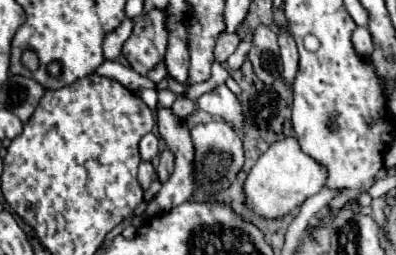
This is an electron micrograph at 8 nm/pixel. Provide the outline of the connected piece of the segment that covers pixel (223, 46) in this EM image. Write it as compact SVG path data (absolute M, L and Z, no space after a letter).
M234 31L234 33L222 33L218 43L216 43L216 49L214 49L214 55L216 55L216 61L218 63L224 63L240 45L242 41L242 35L240 31Z

